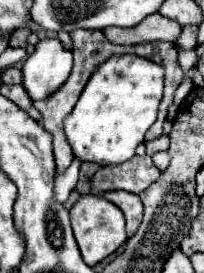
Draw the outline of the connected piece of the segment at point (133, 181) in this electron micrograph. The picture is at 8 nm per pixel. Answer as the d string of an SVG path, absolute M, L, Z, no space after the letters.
M135 155L125 163L101 167L89 181L91 195L103 195L113 189L141 193L159 179L159 173L161 171L155 167L149 155Z

